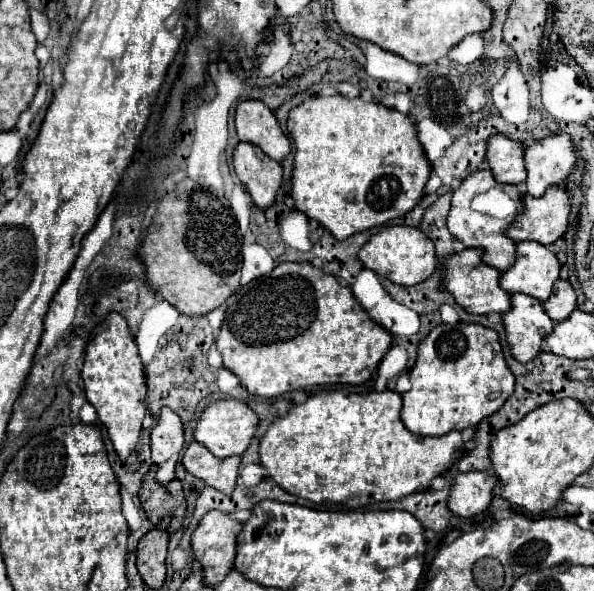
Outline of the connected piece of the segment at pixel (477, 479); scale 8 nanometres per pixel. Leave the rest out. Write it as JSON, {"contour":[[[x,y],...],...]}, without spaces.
{"contour":[[[489,471],[459,473],[451,483],[451,493],[447,499],[449,511],[459,517],[473,517],[483,513],[493,499],[493,487],[497,483],[497,477]]]}

